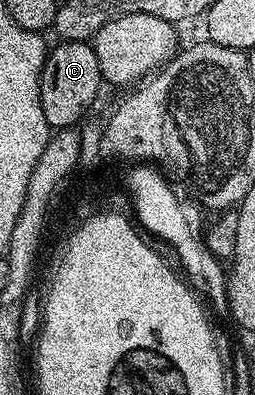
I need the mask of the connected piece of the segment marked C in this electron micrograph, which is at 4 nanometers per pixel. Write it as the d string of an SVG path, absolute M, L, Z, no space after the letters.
M62 40L48 49L41 71L41 101L43 114L50 129L69 130L85 116L85 111L97 100L97 91L103 88L99 58L95 58L92 43L83 40Z

